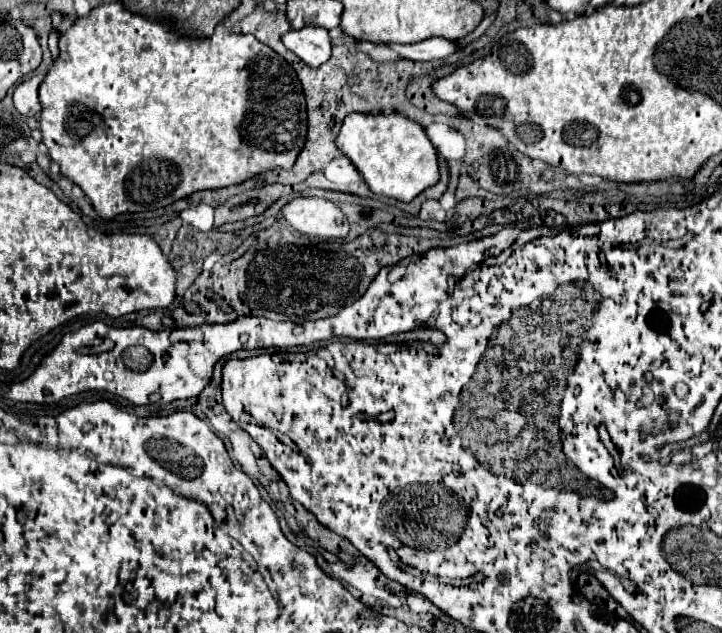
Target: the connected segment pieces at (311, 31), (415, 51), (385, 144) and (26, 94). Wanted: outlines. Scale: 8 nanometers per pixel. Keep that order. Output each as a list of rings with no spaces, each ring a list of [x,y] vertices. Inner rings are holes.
[[[305,26],[289,30],[281,36],[281,42],[309,66],[321,66],[331,56],[331,38],[325,28]]]
[[[429,38],[425,42],[407,44],[407,46],[403,44],[385,44],[385,46],[389,46],[393,52],[397,52],[407,60],[441,60],[457,50],[455,42],[445,38]]]
[[[349,114],[343,120],[341,132],[337,136],[337,148],[355,164],[355,168],[361,172],[361,176],[365,178],[365,182],[369,184],[373,194],[381,194],[381,196],[389,196],[389,198],[397,198],[403,202],[411,202],[419,192],[423,192],[427,186],[433,186],[439,180],[439,166],[437,166],[437,150],[433,148],[433,144],[429,142],[429,138],[425,136],[425,130],[401,116],[401,114]]]
[[[41,74],[37,76],[31,76],[29,80],[23,80],[15,92],[13,92],[13,102],[15,102],[15,108],[21,116],[29,118],[29,116],[37,116],[41,112],[41,104],[39,104],[39,98],[37,98],[37,88],[41,84]]]

